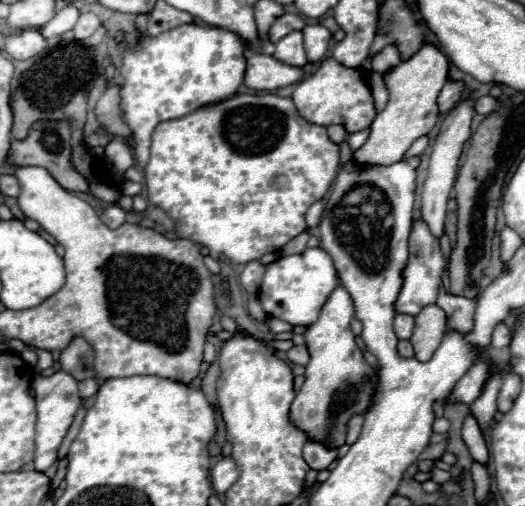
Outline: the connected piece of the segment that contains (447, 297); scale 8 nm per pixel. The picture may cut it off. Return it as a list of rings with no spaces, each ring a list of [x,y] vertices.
[[[445,287],[439,289],[437,305],[447,313],[447,327],[457,329],[461,333],[471,331],[473,327],[473,313],[475,313],[475,301],[467,299],[463,295],[451,295],[445,291]]]

